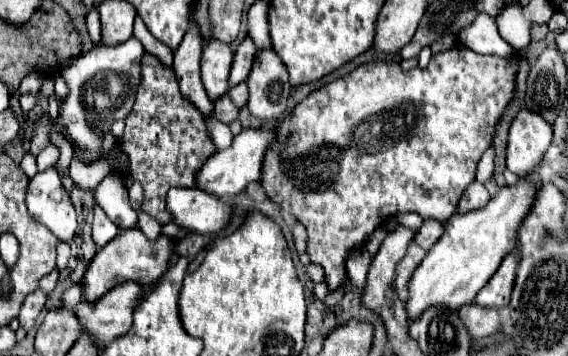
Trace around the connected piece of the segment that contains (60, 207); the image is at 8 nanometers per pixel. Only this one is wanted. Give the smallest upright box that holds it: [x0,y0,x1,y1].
[26,169,76,241]

